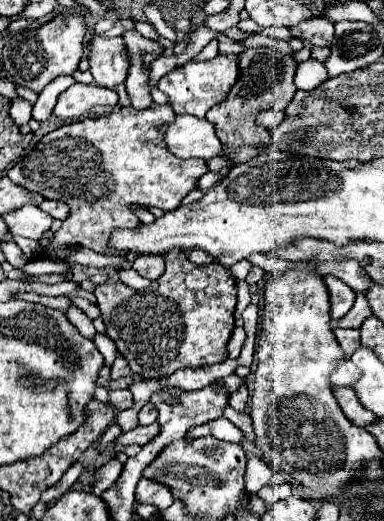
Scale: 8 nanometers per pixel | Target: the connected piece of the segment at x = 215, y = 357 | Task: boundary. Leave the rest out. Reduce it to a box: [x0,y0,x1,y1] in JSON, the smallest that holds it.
[94,250,236,378]

